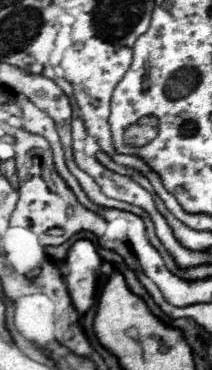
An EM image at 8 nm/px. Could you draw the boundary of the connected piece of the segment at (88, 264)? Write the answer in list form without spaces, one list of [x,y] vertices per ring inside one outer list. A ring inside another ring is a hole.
[[[76,240],[66,254],[66,284],[72,302],[84,314],[96,300],[96,280],[100,272],[100,256],[90,240]]]

